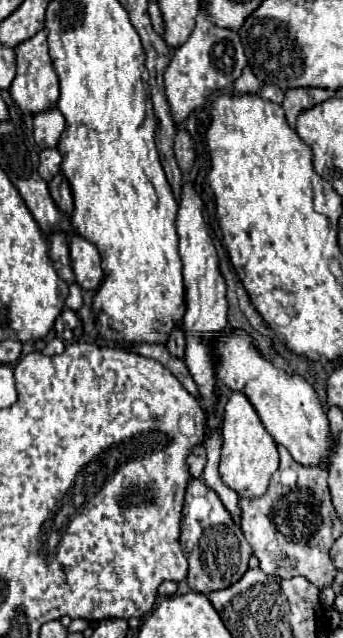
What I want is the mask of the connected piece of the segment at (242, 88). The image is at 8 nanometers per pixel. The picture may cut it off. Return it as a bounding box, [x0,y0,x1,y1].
[235,66,259,94]

